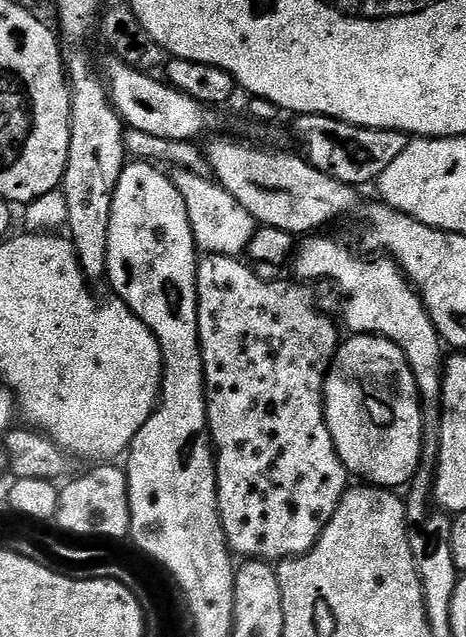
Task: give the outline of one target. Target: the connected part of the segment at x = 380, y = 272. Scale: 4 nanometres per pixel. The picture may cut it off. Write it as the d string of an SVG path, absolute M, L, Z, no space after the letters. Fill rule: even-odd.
M309 234L305 240L296 245L295 255L291 260L291 268L297 271L296 279L301 282L313 282L309 280L330 280L337 287L337 292L341 295L341 320L340 323L350 329L353 334L376 334L395 342L399 350L407 358L407 362L413 371L413 377L417 383L417 393L421 399L421 421L423 422L423 434L425 439L421 449L421 458L425 462L436 461L437 446L441 438L441 373L443 371L443 341L441 335L435 330L431 322L429 312L425 309L425 304L421 301L421 295L416 288L409 283L408 276L401 271L397 261L392 258L369 258L364 260L361 256L356 256L349 248L344 248L339 241L329 234Z

